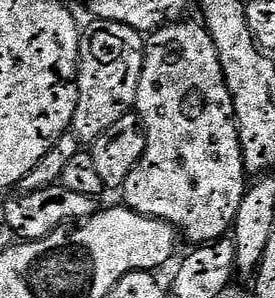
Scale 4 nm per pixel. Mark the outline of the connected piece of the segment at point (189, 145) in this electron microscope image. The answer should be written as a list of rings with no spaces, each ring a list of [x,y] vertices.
[[[185,22],[166,23],[165,26],[160,27],[148,36],[145,45],[145,64],[139,77],[137,101],[135,104],[135,113],[145,126],[145,152],[135,165],[135,169],[131,169],[131,173],[127,177],[123,188],[123,194],[125,194],[123,203],[124,206],[135,213],[146,215],[152,219],[167,221],[170,225],[176,227],[184,238],[186,235],[191,241],[190,244],[200,245],[222,238],[232,228],[233,218],[239,209],[239,201],[243,201],[245,196],[247,172],[245,169],[245,158],[241,155],[241,138],[237,132],[237,121],[233,118],[233,95],[227,89],[227,81],[221,68],[219,53],[215,49],[215,41],[209,36],[208,30],[200,22],[197,22],[198,24]]]

